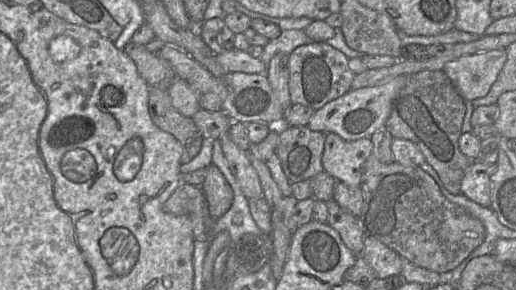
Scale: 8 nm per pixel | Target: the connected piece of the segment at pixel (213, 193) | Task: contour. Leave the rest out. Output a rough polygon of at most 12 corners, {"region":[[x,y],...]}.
{"region":[[212,163],[201,190],[209,216],[217,220],[230,209],[232,187]]}

